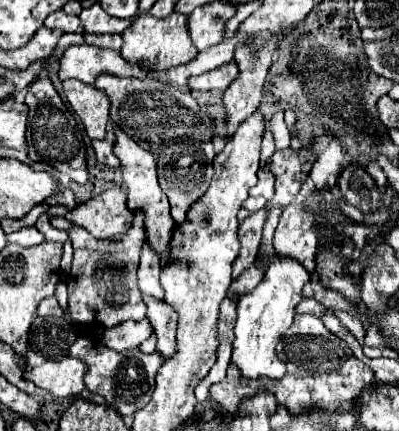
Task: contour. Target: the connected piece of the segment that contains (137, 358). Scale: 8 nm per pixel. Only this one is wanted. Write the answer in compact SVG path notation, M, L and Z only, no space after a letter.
M87 335L77 337L77 341L71 345L69 353L87 363L87 367L89 367L89 371L85 375L87 389L93 391L95 395L101 395L121 415L133 415L135 411L139 411L141 407L145 407L149 403L157 369L165 361L165 357L159 351L143 353L141 349L129 349L129 351L119 353L119 351L105 347L99 339L87 337Z

